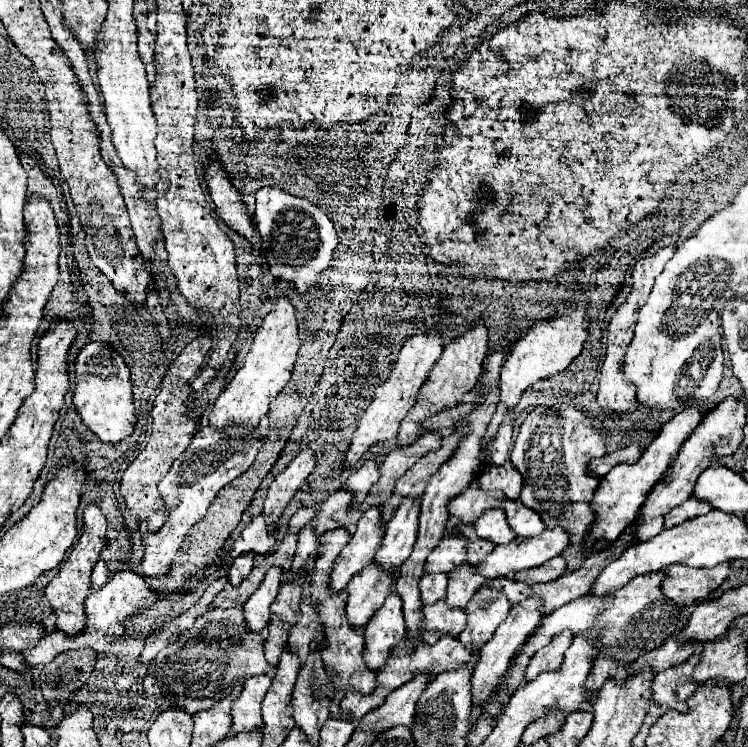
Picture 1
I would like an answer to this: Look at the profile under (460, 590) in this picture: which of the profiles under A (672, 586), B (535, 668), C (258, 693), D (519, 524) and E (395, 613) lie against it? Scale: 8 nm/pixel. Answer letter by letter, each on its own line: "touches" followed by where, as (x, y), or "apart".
A: apart
B: apart
C: apart
D: apart
E: apart

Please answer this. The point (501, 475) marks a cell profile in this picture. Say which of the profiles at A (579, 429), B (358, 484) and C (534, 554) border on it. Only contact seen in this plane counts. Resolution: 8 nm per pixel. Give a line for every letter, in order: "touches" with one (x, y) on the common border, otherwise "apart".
A: touches (521, 477)
B: apart
C: apart

